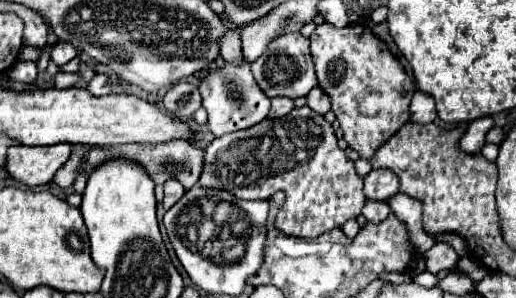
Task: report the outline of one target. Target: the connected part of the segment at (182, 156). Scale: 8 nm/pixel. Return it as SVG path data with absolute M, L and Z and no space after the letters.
M172 140L172 142L166 142L166 144L156 144L156 146L146 146L146 144L122 144L122 146L116 146L116 148L90 148L88 152L88 164L84 166L86 174L92 172L92 168L96 168L100 162L104 162L106 158L110 156L126 156L130 160L138 160L140 164L146 166L148 174L152 176L152 180L156 184L164 184L166 180L170 178L176 178L178 182L182 182L182 186L186 190L190 190L196 182L198 182L198 176L202 174L202 148L196 148L184 140Z

